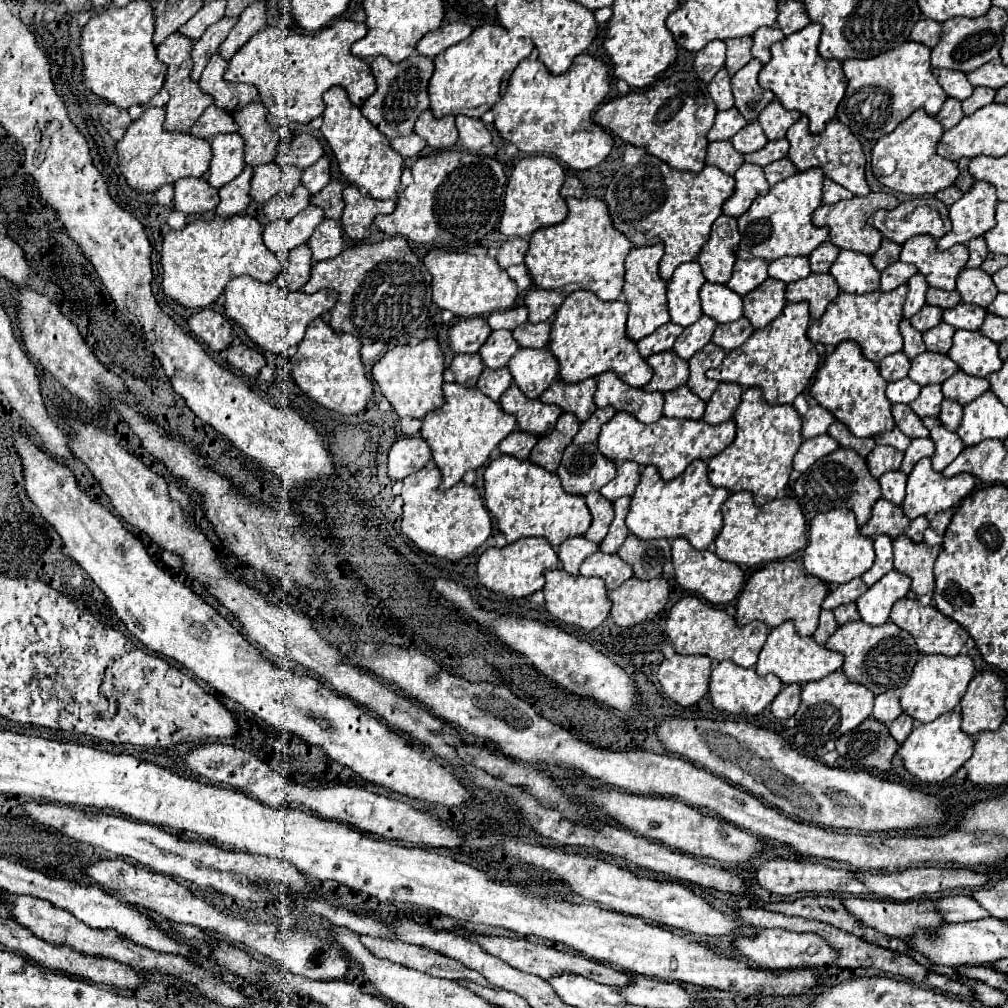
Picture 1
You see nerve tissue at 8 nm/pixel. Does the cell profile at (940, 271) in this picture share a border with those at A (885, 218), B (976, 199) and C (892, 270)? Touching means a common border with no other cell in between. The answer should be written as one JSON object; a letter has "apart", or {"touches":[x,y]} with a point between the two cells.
{"A":{"touches":[920,234]},"B":{"touches":[948,248]},"C":{"touches":[909,263]}}

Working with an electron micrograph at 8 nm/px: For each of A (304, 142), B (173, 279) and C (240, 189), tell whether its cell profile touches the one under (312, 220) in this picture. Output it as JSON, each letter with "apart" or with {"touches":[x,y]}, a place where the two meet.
{"A":"apart","B":{"touches":[266,246]},"C":"apart"}

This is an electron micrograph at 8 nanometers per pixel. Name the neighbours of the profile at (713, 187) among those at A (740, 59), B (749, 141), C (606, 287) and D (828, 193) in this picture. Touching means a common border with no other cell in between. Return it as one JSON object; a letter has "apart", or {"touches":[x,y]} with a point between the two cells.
{"A":"apart","B":"apart","C":{"touches":[616,228]},"D":"apart"}

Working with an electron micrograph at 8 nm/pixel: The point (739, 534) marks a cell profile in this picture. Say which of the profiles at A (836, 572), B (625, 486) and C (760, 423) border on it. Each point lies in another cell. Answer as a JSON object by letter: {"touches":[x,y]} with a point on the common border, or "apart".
{"A":{"touches":[806,538]},"B":"apart","C":{"touches":[752,497]}}

